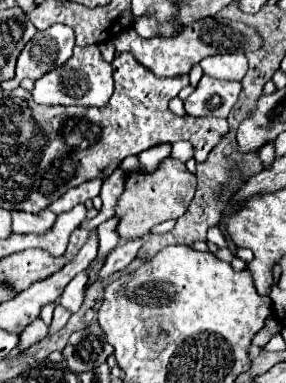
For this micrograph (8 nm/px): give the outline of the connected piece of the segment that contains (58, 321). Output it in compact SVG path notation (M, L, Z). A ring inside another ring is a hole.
M56 306L56 310L54 310L54 318L52 318L52 324L48 326L48 336L52 336L52 334L56 334L66 322L68 322L68 318L70 318L70 314L72 312L68 312L68 310L64 310L62 306Z

